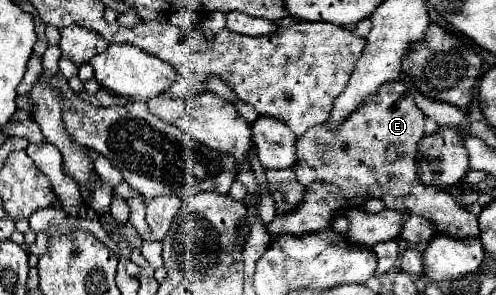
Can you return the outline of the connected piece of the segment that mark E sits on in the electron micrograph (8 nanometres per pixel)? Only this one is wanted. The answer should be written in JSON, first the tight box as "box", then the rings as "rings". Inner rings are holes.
{"box":[268,80,480,238],"rings":[[[398,80],[384,84],[378,94],[370,96],[338,130],[330,132],[324,126],[314,126],[304,132],[296,142],[296,156],[316,170],[316,180],[306,188],[304,204],[292,214],[276,214],[268,232],[272,236],[318,232],[331,227],[334,210],[360,208],[370,198],[378,198],[388,208],[428,218],[436,224],[440,234],[452,238],[478,238],[480,226],[472,212],[466,212],[456,198],[442,188],[420,184],[416,156],[418,142],[424,136],[424,122],[426,116],[416,108],[406,84]]]}

